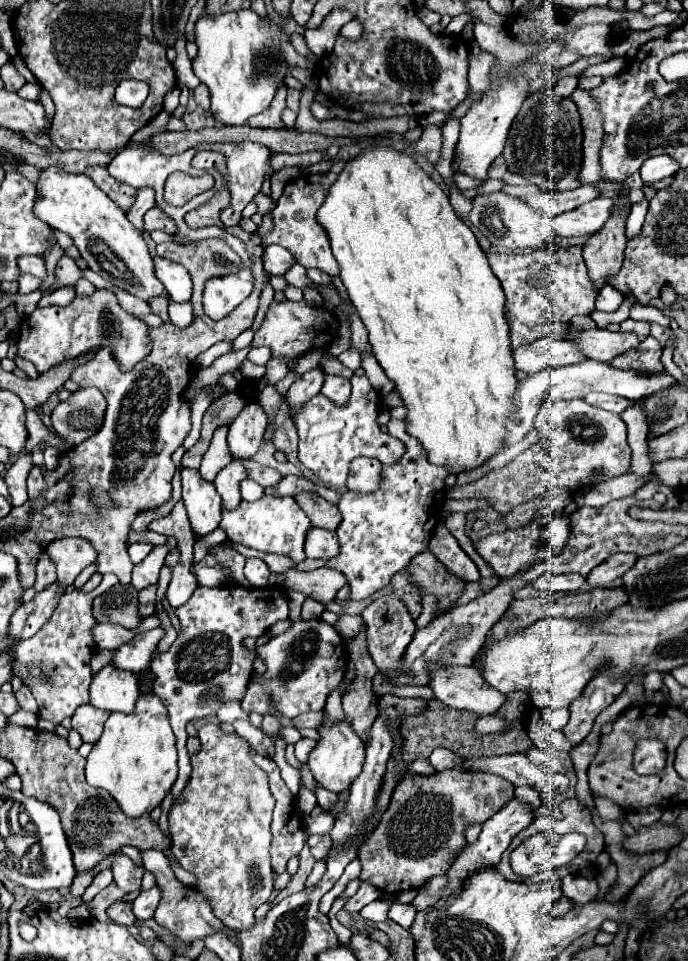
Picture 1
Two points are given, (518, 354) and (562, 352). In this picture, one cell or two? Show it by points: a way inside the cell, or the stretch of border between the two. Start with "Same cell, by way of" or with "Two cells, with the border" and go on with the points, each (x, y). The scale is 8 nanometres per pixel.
Same cell, by way of (542, 358)

